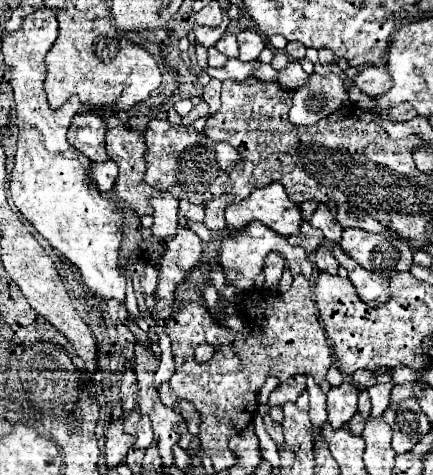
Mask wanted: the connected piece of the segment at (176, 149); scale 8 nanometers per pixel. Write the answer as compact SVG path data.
M150 120L146 138L146 172L144 178L152 188L166 190L178 200L204 204L220 194L230 194L228 172L236 166L238 154L228 142L214 142L198 134L192 126L172 126L168 120Z

